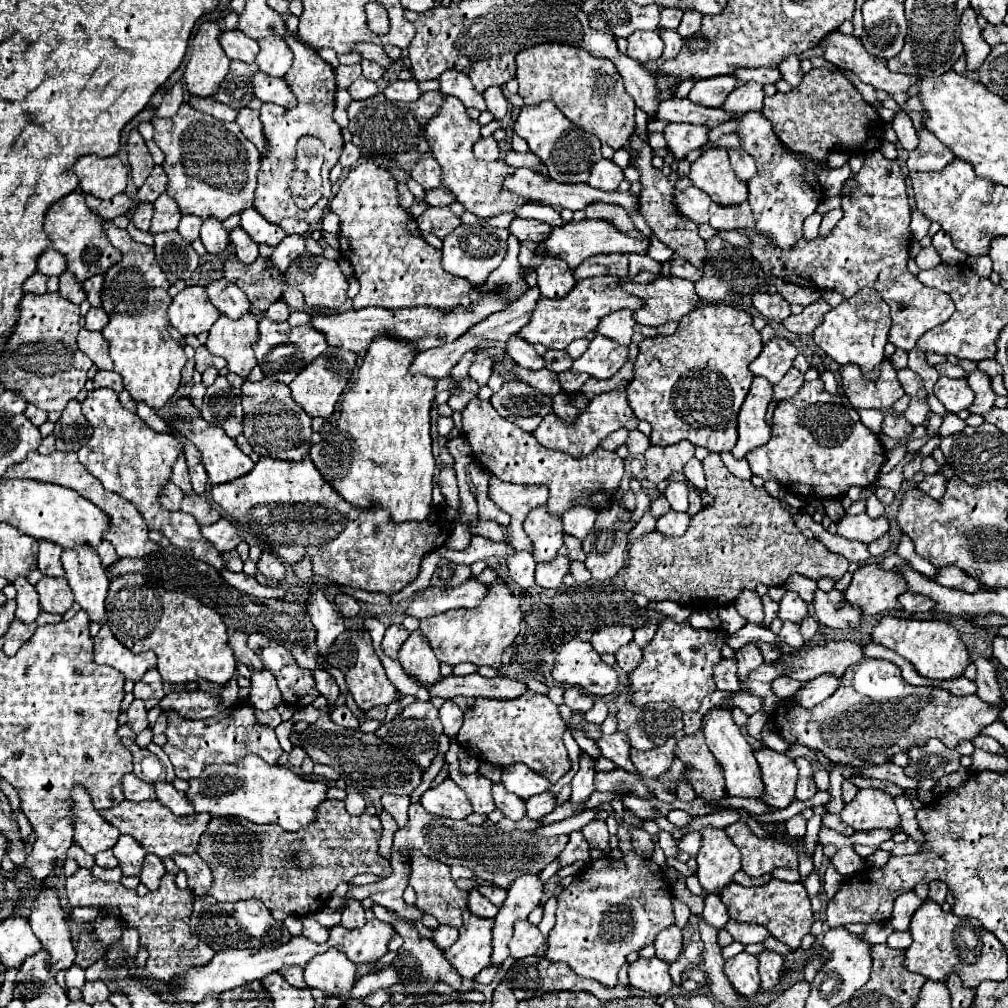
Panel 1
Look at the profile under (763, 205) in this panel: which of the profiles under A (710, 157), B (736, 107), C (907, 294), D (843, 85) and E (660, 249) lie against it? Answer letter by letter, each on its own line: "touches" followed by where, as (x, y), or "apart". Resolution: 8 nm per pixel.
A: touches (747, 191)
B: touches (750, 112)
C: touches (776, 246)
D: touches (771, 127)
E: apart

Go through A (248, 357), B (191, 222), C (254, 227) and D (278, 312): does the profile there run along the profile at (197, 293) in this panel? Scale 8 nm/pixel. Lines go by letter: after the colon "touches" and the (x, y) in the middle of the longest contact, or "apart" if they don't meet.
A: touches (214, 322)
B: apart
C: apart
D: apart

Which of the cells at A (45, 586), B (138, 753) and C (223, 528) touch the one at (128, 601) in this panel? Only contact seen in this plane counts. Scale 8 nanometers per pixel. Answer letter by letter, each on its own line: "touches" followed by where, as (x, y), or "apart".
A: apart
B: apart
C: apart

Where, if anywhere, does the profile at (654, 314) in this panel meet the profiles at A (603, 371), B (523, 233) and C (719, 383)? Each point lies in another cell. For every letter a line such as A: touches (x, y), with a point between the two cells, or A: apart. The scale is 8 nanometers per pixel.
A: apart
B: apart
C: touches (688, 313)

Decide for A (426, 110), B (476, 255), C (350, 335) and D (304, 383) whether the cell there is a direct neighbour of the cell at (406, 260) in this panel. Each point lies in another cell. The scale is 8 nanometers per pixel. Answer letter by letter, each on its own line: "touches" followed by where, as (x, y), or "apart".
A: touches (382, 167)
B: touches (452, 273)
C: touches (407, 307)
D: apart

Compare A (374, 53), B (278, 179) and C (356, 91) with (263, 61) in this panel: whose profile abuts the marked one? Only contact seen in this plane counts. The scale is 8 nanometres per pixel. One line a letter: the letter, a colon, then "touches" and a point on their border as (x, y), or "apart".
A: apart
B: touches (292, 53)
C: apart

